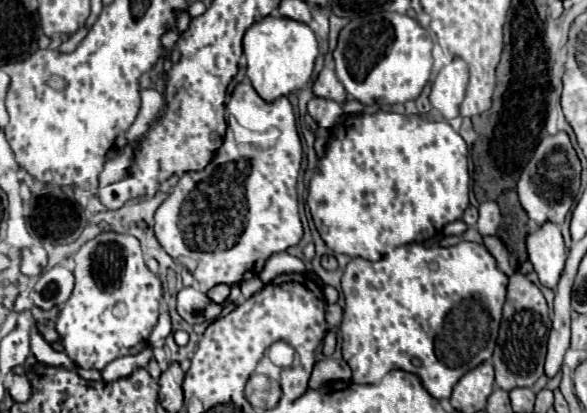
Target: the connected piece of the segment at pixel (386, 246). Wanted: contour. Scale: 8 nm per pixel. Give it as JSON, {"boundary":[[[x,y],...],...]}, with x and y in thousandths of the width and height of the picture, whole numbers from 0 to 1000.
{"boundary":[[[642,269],[635,278],[605,278],[605,283],[588,278],[581,288],[581,298],[574,308],[567,308],[567,341],[557,351],[557,366],[543,390],[543,414],[526,438],[523,496],[530,506],[530,525],[537,530],[537,545],[543,554],[547,579],[571,613],[588,613],[595,622],[618,622],[618,627],[629,627],[629,632],[642,632],[670,598],[693,593],[693,588],[704,588],[704,584],[717,588],[717,584],[727,584],[734,574],[741,574],[744,564],[751,564],[751,554],[761,540],[785,530],[789,511],[799,496],[796,375],[799,375],[799,366],[796,366],[792,341],[785,337],[785,327],[779,317],[772,317],[772,308],[761,293],[724,293],[714,278],[676,278],[676,274],[652,274],[652,269]]]}

